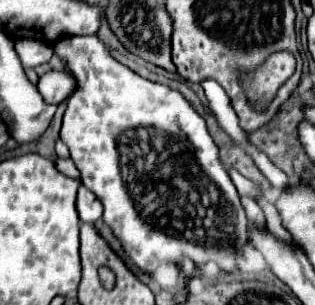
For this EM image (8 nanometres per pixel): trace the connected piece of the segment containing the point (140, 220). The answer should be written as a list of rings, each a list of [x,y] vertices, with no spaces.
[[[96,36],[58,40],[54,44],[54,54],[78,82],[76,92],[68,98],[60,138],[80,170],[82,184],[104,204],[102,220],[110,224],[114,234],[122,240],[134,264],[144,272],[154,272],[162,262],[180,264],[182,256],[190,256],[196,266],[214,260],[222,272],[234,272],[236,252],[248,242],[248,218],[236,186],[218,160],[218,146],[210,138],[204,118],[178,90],[150,82],[114,60],[110,50]]]

